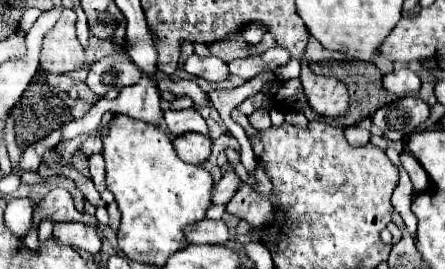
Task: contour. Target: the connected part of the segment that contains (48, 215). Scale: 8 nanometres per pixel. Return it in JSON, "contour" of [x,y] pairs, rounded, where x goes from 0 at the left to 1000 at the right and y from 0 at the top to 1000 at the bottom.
{"contour":[[[124,703],[110,710],[97,747],[83,755],[79,784],[74,784],[74,836],[88,844],[97,822],[187,822],[196,836],[218,840],[213,807],[187,807],[187,792],[178,792],[164,770],[164,747],[155,740],[160,725],[151,725],[146,703]]]}

